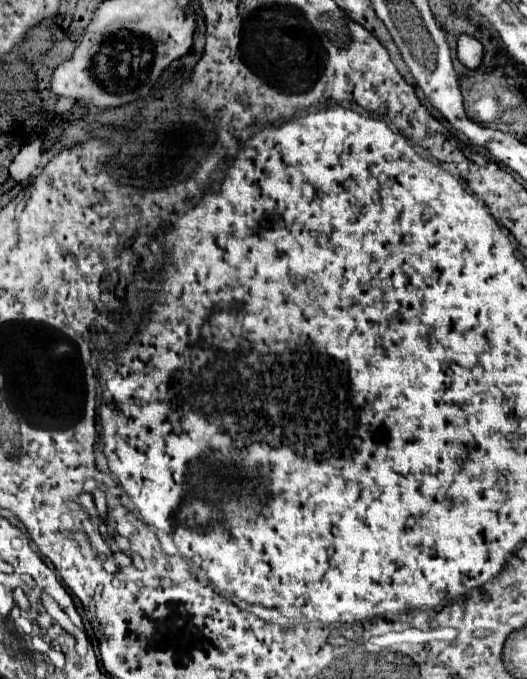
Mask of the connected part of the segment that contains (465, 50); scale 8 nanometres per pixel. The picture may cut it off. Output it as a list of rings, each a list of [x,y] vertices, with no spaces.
[[[460,34],[460,38],[458,38],[458,60],[466,68],[478,68],[480,60],[482,60],[482,44],[478,40],[474,40],[472,36]]]

